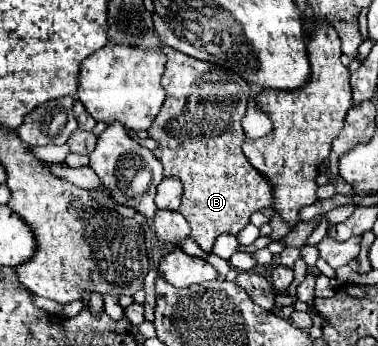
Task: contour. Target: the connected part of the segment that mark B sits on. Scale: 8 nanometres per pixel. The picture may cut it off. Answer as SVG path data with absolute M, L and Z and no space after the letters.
M166 49L164 53L168 57L162 77L166 101L148 129L148 135L158 143L152 153L162 163L164 177L182 181L184 195L178 211L192 227L190 237L202 251L210 253L218 235L238 235L254 211L272 207L270 183L264 181L242 153L246 135L240 123L248 109L250 87L234 71L220 65L186 57L176 49Z

